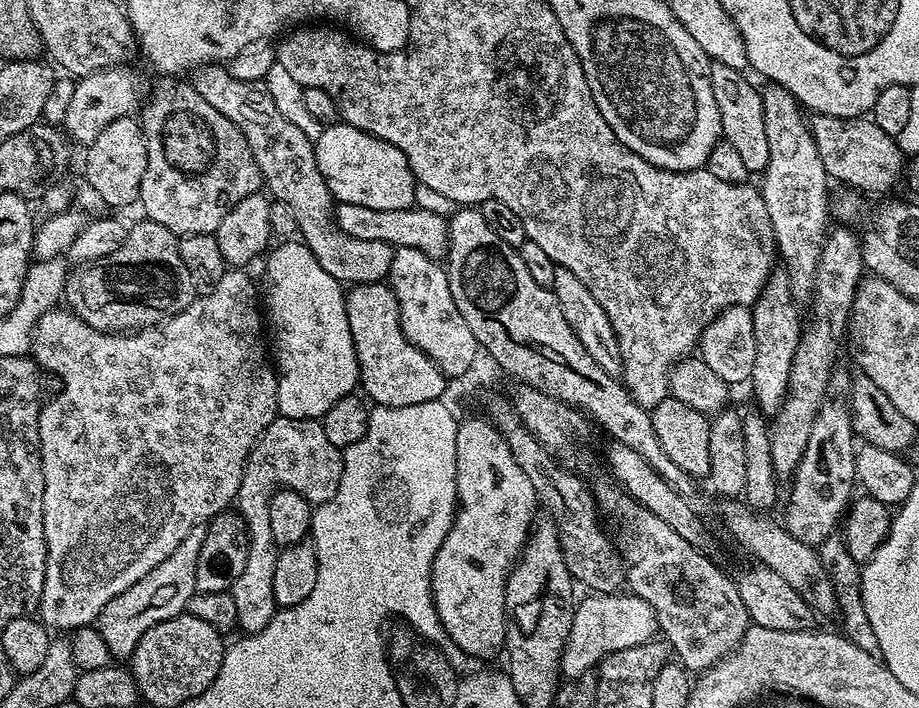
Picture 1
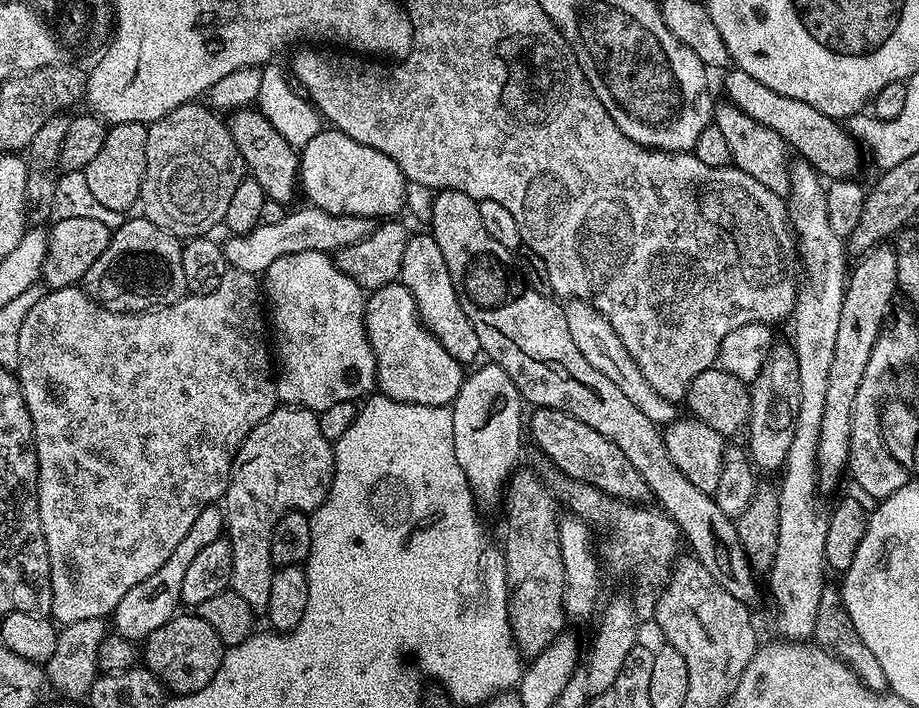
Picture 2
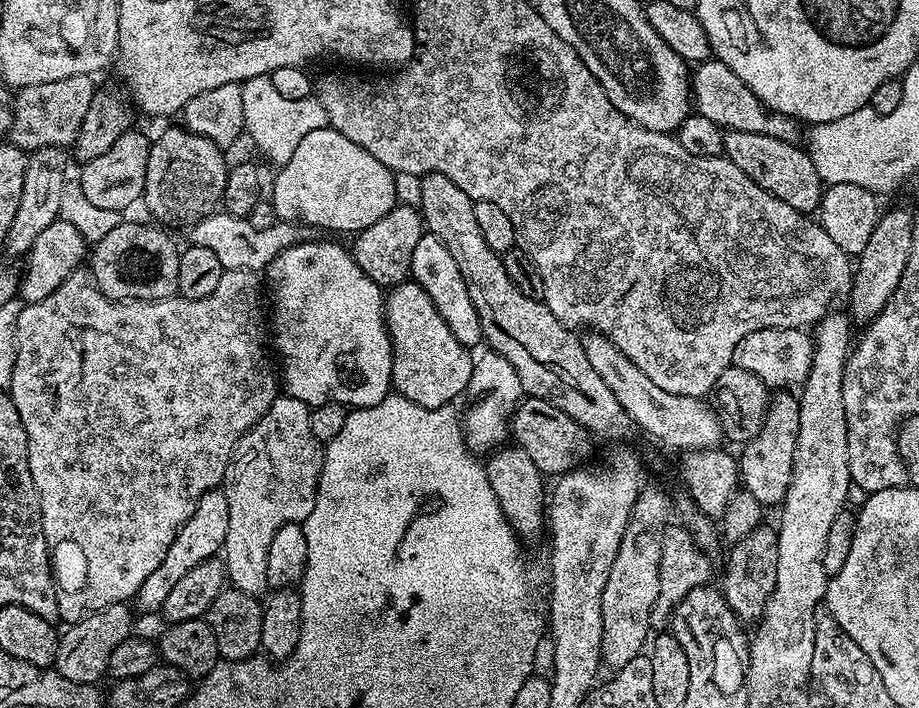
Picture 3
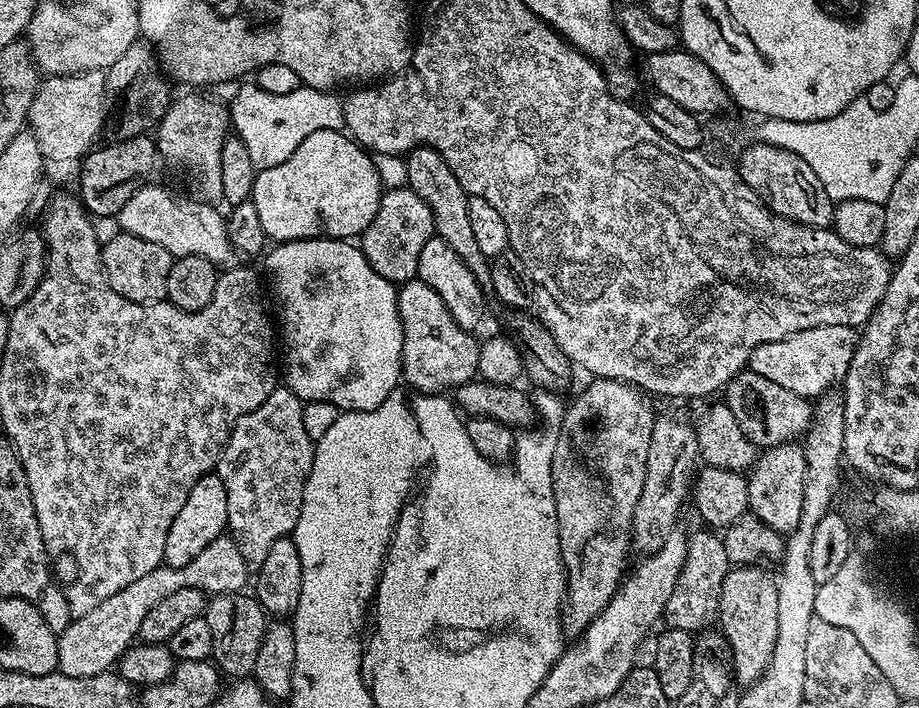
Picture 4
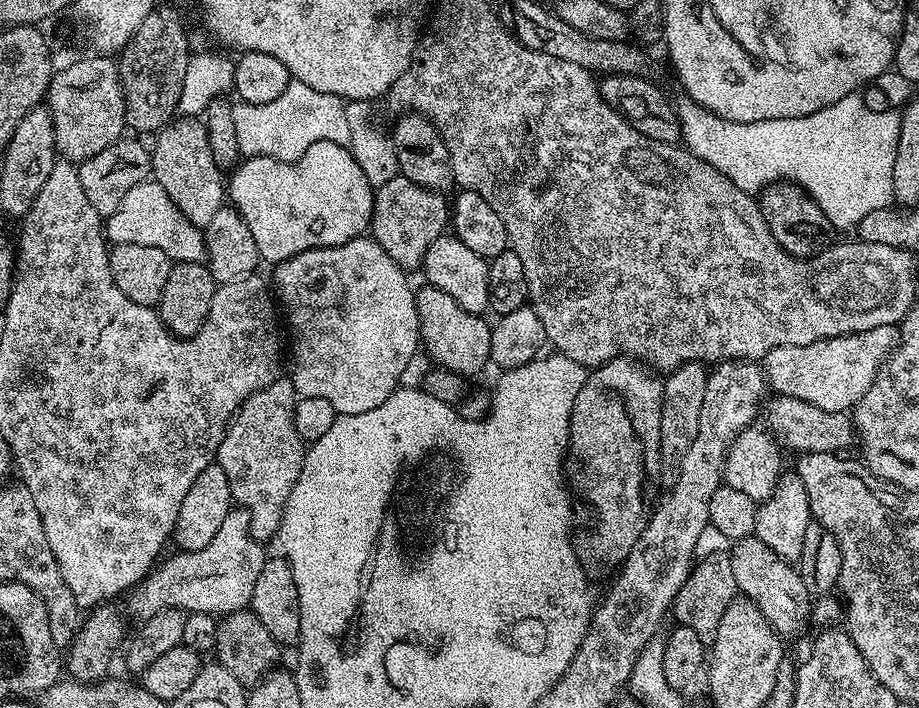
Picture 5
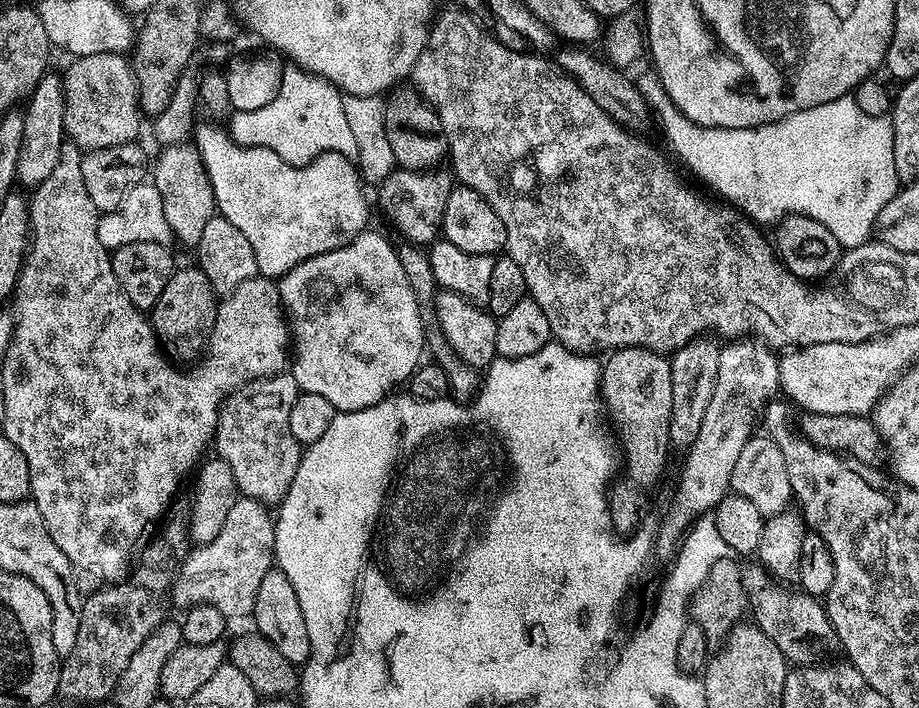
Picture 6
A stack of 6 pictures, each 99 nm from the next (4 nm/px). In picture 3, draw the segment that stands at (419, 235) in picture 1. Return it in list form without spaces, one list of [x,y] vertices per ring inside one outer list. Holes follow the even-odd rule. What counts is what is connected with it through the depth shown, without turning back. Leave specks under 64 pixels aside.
[[[217,210],[191,225],[190,232],[191,243],[214,250],[225,270],[245,268],[251,272],[267,269],[268,264],[282,254],[282,250],[290,250],[290,246],[295,244],[315,241],[318,236],[316,228],[303,222],[277,222],[266,226],[266,230],[258,230],[258,226],[252,226],[248,218],[231,216],[223,210]]]

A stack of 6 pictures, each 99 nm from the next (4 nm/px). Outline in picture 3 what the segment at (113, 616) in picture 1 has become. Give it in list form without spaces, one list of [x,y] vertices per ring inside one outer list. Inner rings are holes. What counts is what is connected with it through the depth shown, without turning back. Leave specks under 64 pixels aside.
[[[213,490],[202,494],[194,514],[178,530],[178,538],[170,542],[170,550],[166,550],[166,558],[162,558],[162,566],[142,582],[134,597],[134,604],[137,604],[144,612],[159,613],[164,607],[166,598],[170,595],[170,589],[178,586],[178,581],[185,574],[190,574],[194,566],[198,566],[204,560],[211,560],[223,549],[226,542],[226,530],[230,530],[230,502],[226,502],[226,494],[222,490]]]

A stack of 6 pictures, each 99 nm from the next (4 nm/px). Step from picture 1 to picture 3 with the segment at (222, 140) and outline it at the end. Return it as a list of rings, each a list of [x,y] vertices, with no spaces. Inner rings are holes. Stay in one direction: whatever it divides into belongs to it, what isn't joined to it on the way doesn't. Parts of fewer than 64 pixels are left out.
[[[177,126],[177,128],[168,128],[164,133],[161,134],[157,140],[153,139],[151,141],[152,149],[150,150],[150,162],[146,166],[146,182],[144,183],[144,195],[142,197],[143,203],[148,203],[148,208],[157,216],[155,219],[168,224],[185,224],[185,226],[191,226],[196,224],[202,218],[212,215],[213,212],[217,211],[221,207],[224,191],[226,190],[226,182],[228,181],[228,170],[230,167],[229,161],[224,161],[224,156],[226,156],[225,149],[221,148],[219,144],[213,142],[210,138],[206,138],[202,134],[197,132],[189,132],[187,128],[183,126]]]

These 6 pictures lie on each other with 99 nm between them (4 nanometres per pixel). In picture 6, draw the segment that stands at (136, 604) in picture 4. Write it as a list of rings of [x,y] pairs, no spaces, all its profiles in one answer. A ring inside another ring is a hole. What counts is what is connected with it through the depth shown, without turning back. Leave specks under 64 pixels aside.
[[[241,495],[230,506],[226,523],[218,530],[214,542],[202,544],[191,549],[179,575],[172,585],[171,601],[187,610],[194,604],[213,604],[225,617],[251,617],[254,598],[258,598],[258,586],[262,578],[274,566],[276,547],[276,522],[269,505],[261,500]]]

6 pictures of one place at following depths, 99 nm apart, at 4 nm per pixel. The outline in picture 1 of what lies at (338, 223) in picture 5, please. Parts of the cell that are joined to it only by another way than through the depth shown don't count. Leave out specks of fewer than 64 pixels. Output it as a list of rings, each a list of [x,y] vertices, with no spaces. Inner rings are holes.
[[[335,122],[321,131],[320,137],[315,140],[316,161],[326,186],[332,191],[333,201],[354,206],[370,206],[370,210],[406,210],[416,202],[416,175],[410,170],[410,162],[406,162],[406,154],[398,150],[398,146],[390,146],[377,136],[369,132],[358,130],[354,126],[343,122]]]

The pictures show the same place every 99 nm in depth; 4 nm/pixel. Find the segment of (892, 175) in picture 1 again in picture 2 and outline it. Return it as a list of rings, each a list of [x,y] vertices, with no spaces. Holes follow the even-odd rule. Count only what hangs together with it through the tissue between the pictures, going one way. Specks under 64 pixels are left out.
[[[729,67],[723,76],[727,103],[742,110],[742,114],[750,114],[754,122],[762,122],[762,126],[774,130],[774,134],[781,136],[789,149],[795,155],[797,152],[801,161],[811,164],[821,177],[834,181],[856,176],[862,148],[841,121],[822,114],[822,110],[814,110],[814,106],[806,106],[806,102],[786,98],[786,94],[778,94],[778,90],[770,90],[770,86],[762,86],[758,78],[750,78],[741,68]]]

